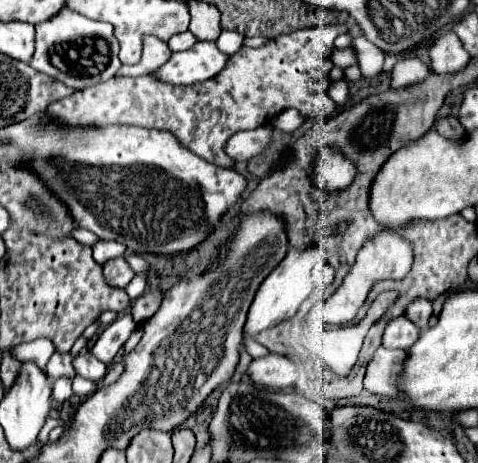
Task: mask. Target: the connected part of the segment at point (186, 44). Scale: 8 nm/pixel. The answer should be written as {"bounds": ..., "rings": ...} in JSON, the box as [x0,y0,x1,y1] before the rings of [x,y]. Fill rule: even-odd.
{"bounds":[169,32,197,52],"rings":[[[181,32],[181,34],[175,34],[171,40],[169,40],[169,48],[173,52],[179,52],[179,50],[189,50],[193,44],[197,42],[195,34],[193,32]]]}

